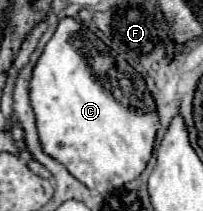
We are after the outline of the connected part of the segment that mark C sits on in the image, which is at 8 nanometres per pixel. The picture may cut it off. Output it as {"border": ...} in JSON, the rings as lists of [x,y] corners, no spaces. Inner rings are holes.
{"border":[[[72,17],[60,19],[28,83],[42,151],[62,163],[80,183],[100,193],[134,181],[148,165],[160,115],[146,81]]]}

